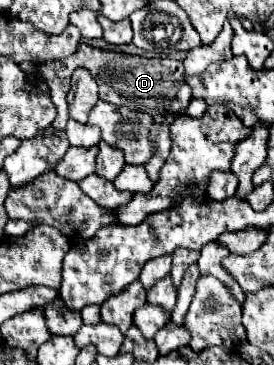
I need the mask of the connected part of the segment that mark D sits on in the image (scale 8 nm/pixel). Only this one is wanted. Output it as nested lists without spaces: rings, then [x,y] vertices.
[[[81,43],[77,47],[77,53],[59,59],[59,61],[47,61],[37,67],[37,71],[45,77],[51,93],[51,101],[57,107],[57,119],[53,121],[55,129],[65,129],[65,125],[55,125],[57,121],[67,121],[67,91],[71,87],[71,75],[77,67],[83,67],[95,75],[95,81],[99,85],[99,97],[113,105],[127,105],[131,109],[139,109],[145,113],[151,113],[155,119],[171,117],[177,113],[183,113],[191,101],[191,87],[185,83],[183,77],[183,63],[173,59],[145,59],[145,57],[131,57],[115,51],[103,51],[91,45]]]

